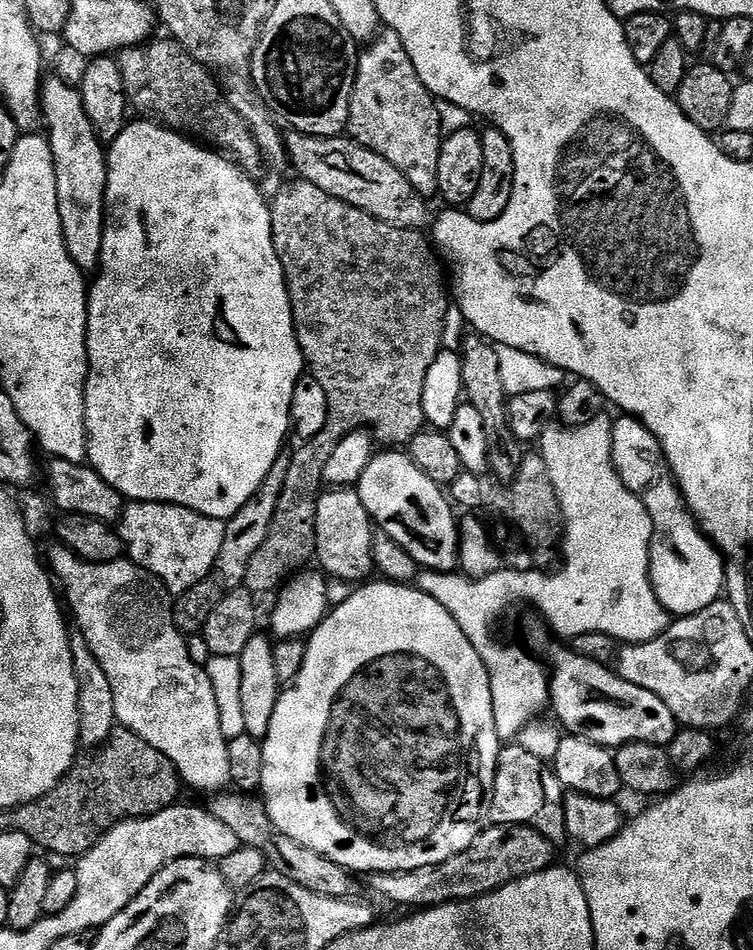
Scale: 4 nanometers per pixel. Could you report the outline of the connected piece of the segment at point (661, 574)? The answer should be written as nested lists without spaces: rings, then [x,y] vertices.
[[[627,414],[617,415],[612,421],[612,461],[626,490],[630,490],[630,494],[634,494],[634,498],[638,498],[646,508],[646,514],[650,514],[652,537],[648,551],[648,573],[658,602],[672,618],[698,614],[706,610],[706,606],[725,595],[726,560],[720,549],[700,531],[696,517],[688,511],[658,438],[654,438],[654,434],[650,434],[650,430],[636,417]]]

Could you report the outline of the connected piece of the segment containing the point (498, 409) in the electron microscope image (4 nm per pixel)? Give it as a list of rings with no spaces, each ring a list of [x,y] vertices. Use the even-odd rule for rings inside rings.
[[[468,334],[464,337],[460,352],[462,364],[462,382],[467,403],[482,414],[482,422],[486,425],[486,446],[488,447],[488,466],[491,475],[496,475],[503,482],[510,482],[520,465],[522,455],[521,441],[510,430],[508,425],[508,391],[502,386],[502,373],[498,366],[496,348],[479,334]]]

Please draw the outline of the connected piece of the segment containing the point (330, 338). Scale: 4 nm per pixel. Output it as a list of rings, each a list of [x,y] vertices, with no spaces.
[[[296,178],[293,181],[293,184],[286,185],[276,197],[271,197],[272,237],[274,238],[276,253],[284,267],[284,277],[288,283],[288,297],[292,307],[296,337],[304,355],[307,371],[314,378],[318,378],[322,390],[326,390],[328,417],[324,429],[314,439],[303,441],[299,445],[301,448],[297,452],[291,453],[290,470],[286,470],[286,484],[282,486],[282,494],[278,498],[278,508],[274,514],[270,532],[266,534],[266,542],[262,542],[262,546],[258,546],[258,554],[254,554],[254,558],[250,558],[250,566],[246,570],[243,587],[253,594],[261,594],[260,592],[275,593],[289,577],[293,577],[309,563],[307,560],[311,561],[315,557],[314,518],[316,517],[316,503],[322,491],[324,467],[326,462],[330,462],[330,454],[334,454],[338,442],[342,442],[342,438],[346,434],[367,430],[379,443],[381,440],[384,446],[406,446],[414,438],[414,434],[425,431],[426,421],[422,410],[422,386],[426,386],[426,374],[430,371],[430,362],[434,362],[436,355],[442,351],[444,323],[450,307],[450,292],[446,287],[446,272],[442,267],[441,257],[438,255],[433,241],[423,231],[390,226],[386,222],[366,214],[366,210],[358,210],[354,206],[326,194],[326,190],[318,190],[318,186],[314,186],[309,180]]]

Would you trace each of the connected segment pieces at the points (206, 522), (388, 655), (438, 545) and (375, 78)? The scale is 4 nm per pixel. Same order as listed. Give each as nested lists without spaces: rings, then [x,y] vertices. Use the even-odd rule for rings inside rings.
[[[128,502],[118,521],[118,533],[127,559],[161,580],[169,592],[179,594],[213,575],[222,538],[226,538],[226,523],[177,504]]]
[[[368,582],[363,586],[357,587],[360,589],[353,596],[346,597],[337,608],[335,605],[325,616],[324,620],[317,625],[315,631],[307,637],[306,662],[302,662],[302,670],[295,682],[287,685],[281,691],[280,699],[274,708],[274,714],[270,720],[269,732],[262,739],[264,765],[262,766],[260,792],[262,793],[266,810],[270,814],[272,827],[277,832],[286,834],[286,838],[294,838],[294,842],[300,843],[301,846],[306,846],[306,850],[315,850],[317,854],[322,854],[322,858],[330,858],[330,862],[338,862],[338,866],[342,866],[347,872],[353,874],[359,874],[359,872],[371,874],[374,872],[422,870],[422,866],[438,866],[442,862],[446,862],[446,858],[454,858],[454,854],[462,854],[462,850],[466,850],[466,846],[470,846],[470,842],[474,842],[474,838],[478,838],[478,834],[484,831],[486,827],[490,802],[494,794],[494,774],[498,766],[498,754],[502,747],[500,735],[494,726],[494,702],[490,694],[490,674],[486,674],[486,666],[482,662],[482,658],[478,658],[478,650],[474,650],[474,646],[470,646],[470,638],[466,638],[466,634],[462,634],[462,630],[458,627],[458,622],[454,622],[454,618],[450,618],[450,613],[447,612],[446,606],[442,606],[442,602],[434,602],[434,598],[430,594],[421,592],[415,586],[393,584],[391,582],[372,583]]]
[[[382,450],[373,455],[357,492],[373,523],[426,570],[450,572],[459,565],[460,528],[447,493],[418,468],[405,451]]]
[[[385,27],[365,48],[356,61],[347,135],[384,156],[390,166],[398,166],[414,190],[426,198],[435,197],[442,139],[437,99],[418,78],[418,70],[414,70],[414,62],[410,62],[410,54],[406,54],[406,46],[402,46],[402,38],[393,28]]]

